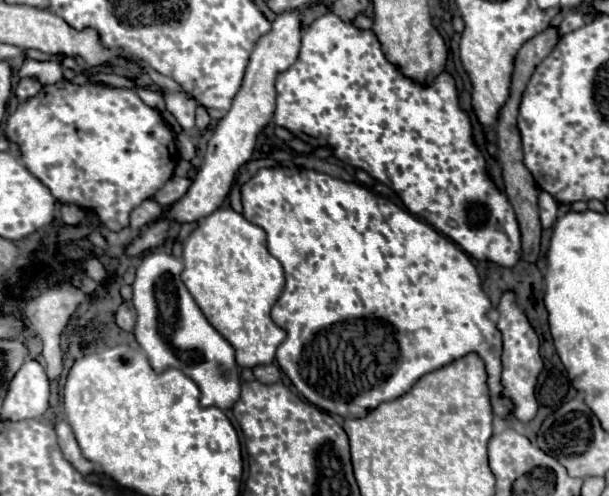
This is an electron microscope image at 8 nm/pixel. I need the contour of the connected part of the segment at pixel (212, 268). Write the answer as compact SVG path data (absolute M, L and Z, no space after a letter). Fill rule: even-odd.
M221 206L189 234L183 246L183 266L183 284L211 326L235 348L237 364L247 368L271 364L277 346L287 338L285 328L271 320L271 308L285 278L281 264L267 250L265 232L231 206Z

